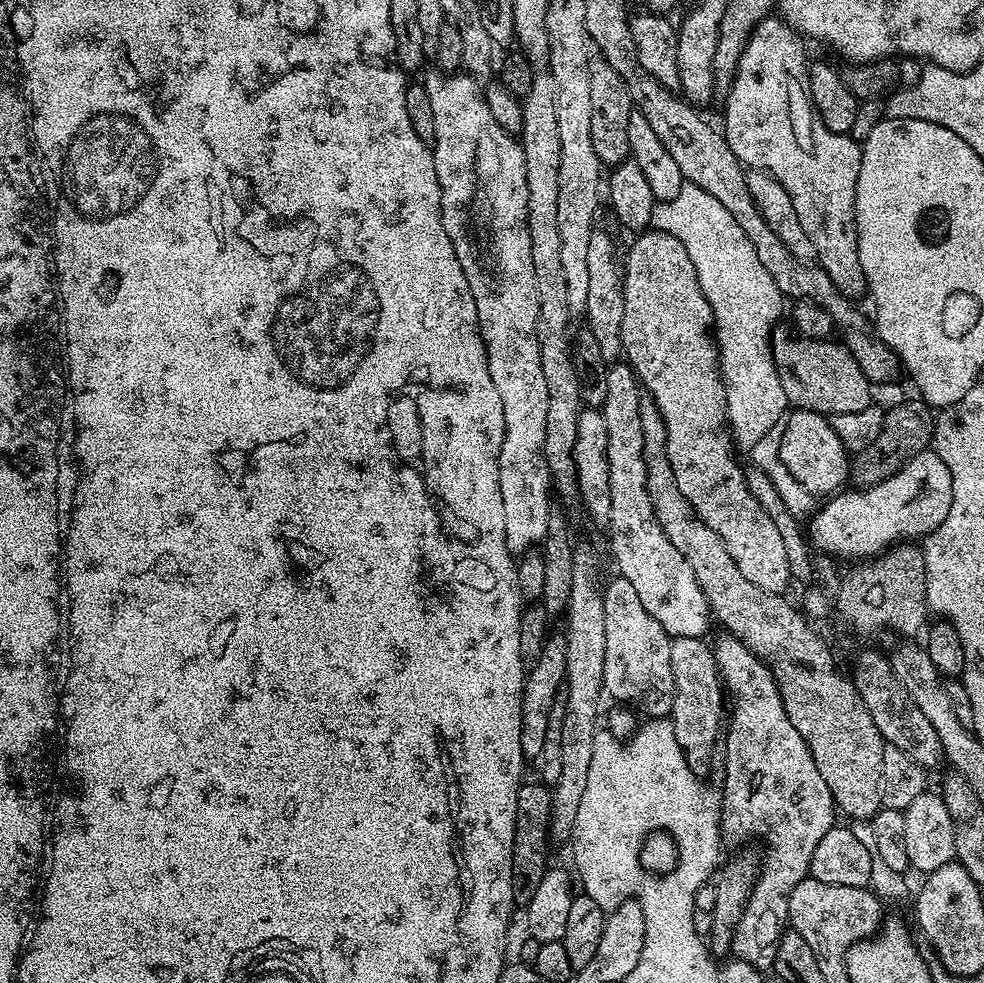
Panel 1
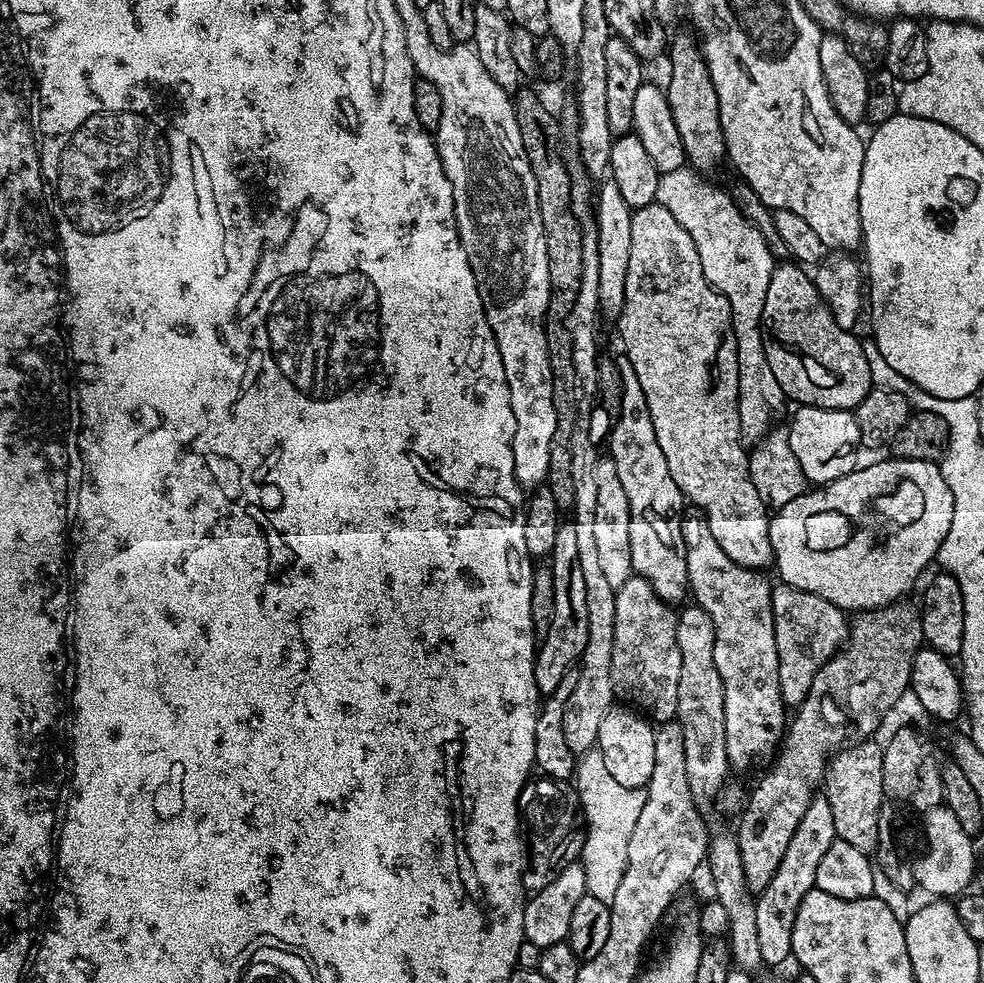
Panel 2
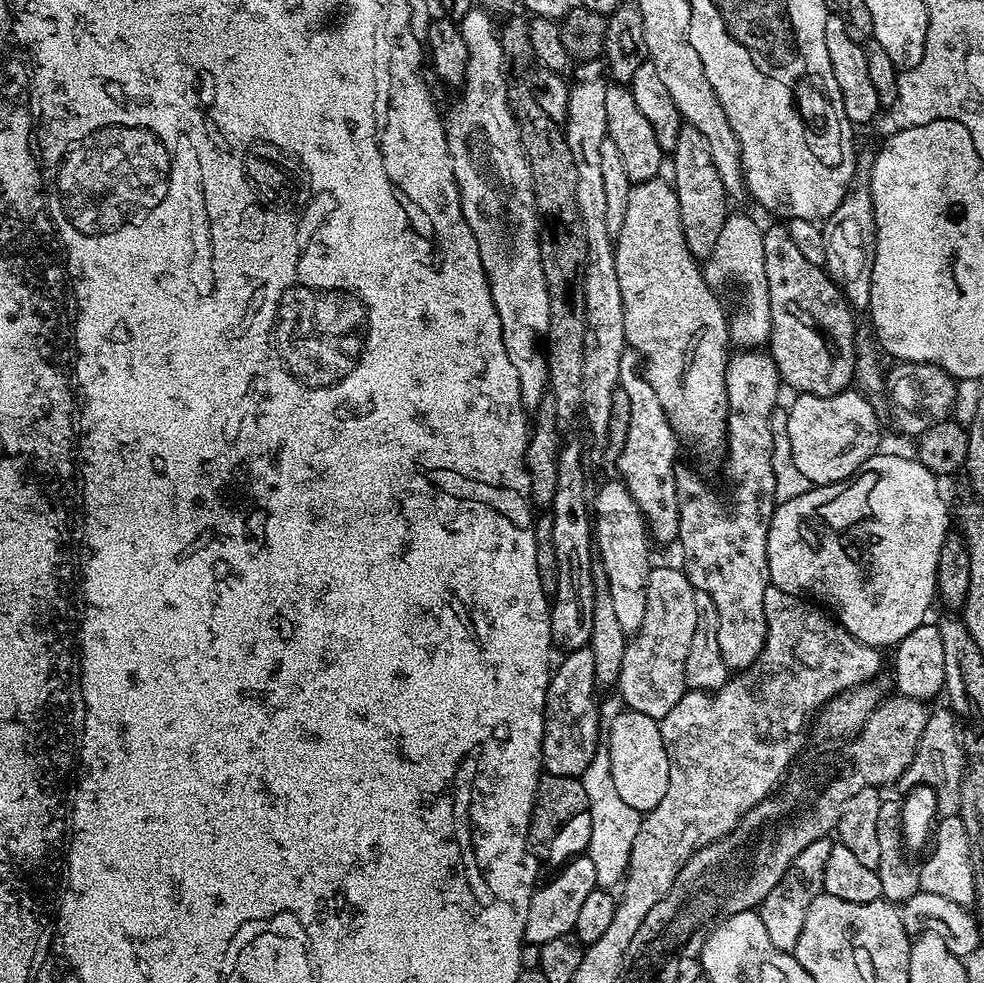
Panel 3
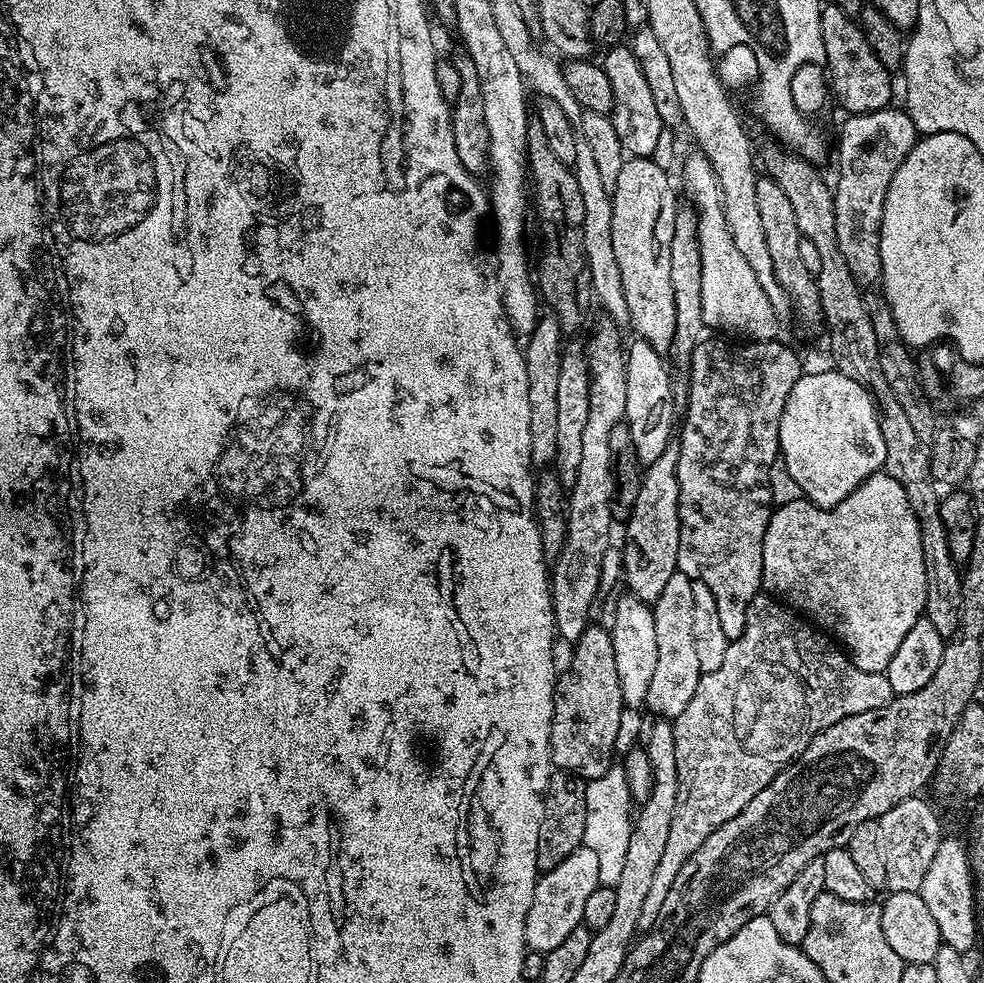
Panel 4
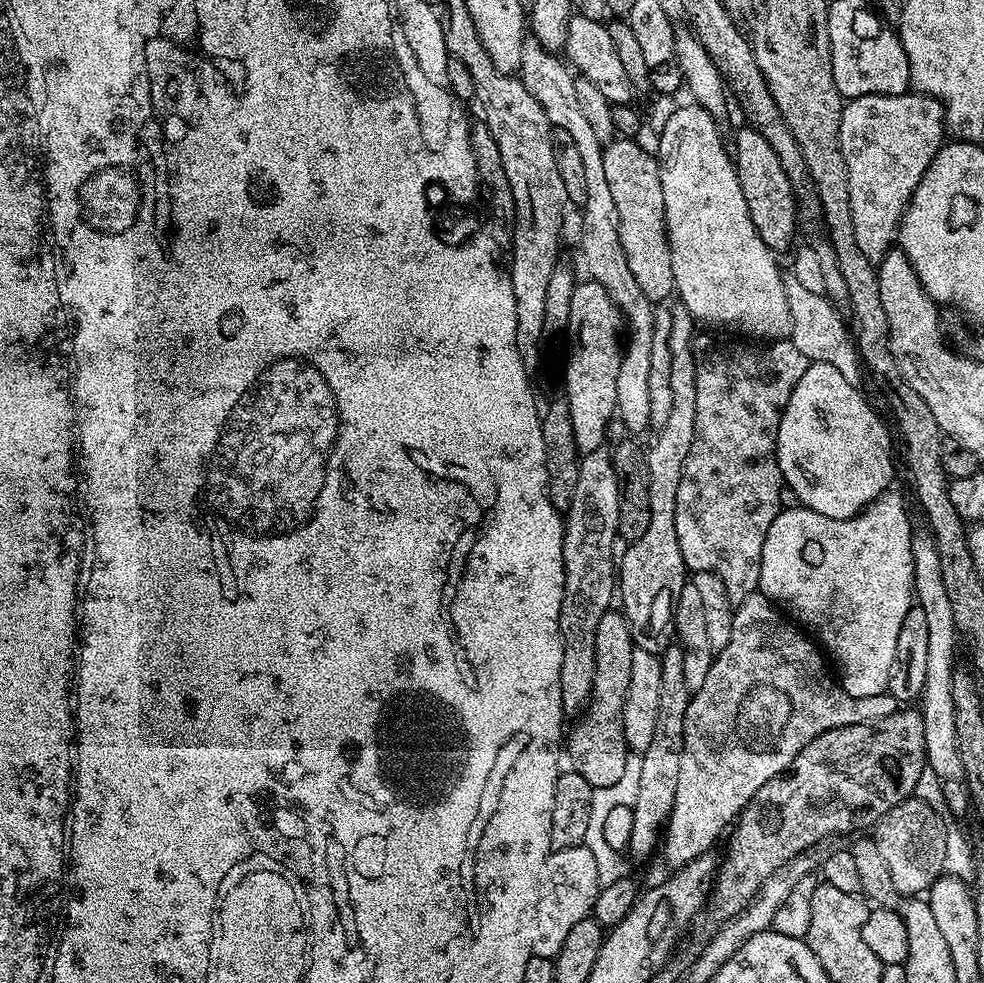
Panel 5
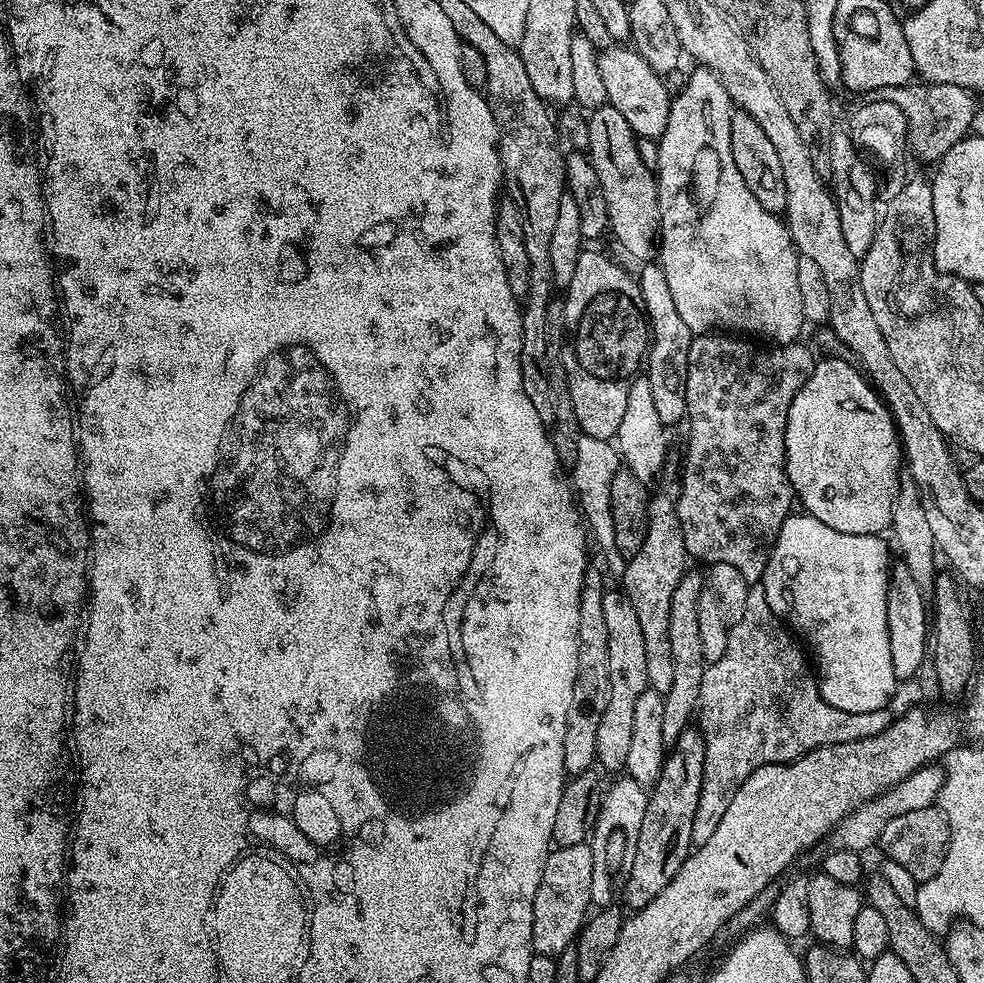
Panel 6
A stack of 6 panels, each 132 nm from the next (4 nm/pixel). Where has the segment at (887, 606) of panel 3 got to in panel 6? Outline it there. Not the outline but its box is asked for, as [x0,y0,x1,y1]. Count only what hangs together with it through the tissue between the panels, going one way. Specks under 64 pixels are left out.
[762,514,898,714]

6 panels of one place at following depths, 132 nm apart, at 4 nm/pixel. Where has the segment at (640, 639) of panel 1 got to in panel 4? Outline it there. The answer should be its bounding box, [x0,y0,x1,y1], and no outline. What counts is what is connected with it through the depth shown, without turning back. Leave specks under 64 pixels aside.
[644,570,701,718]

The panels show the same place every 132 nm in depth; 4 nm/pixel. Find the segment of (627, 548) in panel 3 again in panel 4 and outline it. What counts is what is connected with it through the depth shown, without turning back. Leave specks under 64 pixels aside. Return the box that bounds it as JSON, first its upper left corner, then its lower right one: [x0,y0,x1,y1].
[610,594,658,709]

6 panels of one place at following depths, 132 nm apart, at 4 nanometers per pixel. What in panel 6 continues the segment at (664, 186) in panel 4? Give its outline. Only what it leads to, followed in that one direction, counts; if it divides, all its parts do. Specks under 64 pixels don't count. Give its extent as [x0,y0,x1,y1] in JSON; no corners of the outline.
[586,103,660,262]

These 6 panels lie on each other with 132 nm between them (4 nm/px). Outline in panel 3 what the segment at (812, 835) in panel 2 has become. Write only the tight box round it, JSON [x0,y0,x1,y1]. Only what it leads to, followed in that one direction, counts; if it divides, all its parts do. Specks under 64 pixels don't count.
[758,838,833,953]

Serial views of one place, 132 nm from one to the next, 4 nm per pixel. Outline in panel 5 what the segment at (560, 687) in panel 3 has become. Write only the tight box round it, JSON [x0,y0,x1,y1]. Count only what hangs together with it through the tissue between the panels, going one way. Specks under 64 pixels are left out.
[566,610,632,790]

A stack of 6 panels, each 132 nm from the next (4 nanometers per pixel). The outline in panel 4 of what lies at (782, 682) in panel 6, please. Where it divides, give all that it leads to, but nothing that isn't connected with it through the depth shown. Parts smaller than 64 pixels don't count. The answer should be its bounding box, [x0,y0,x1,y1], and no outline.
[637,594,892,933]

